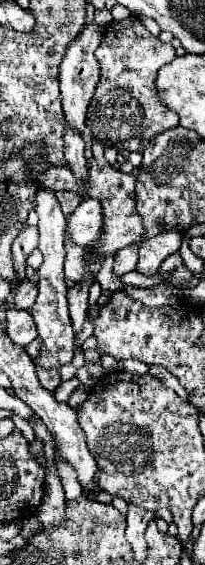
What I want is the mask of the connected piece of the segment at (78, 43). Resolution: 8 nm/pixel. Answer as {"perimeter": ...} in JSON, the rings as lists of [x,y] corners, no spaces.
{"perimeter":[[[90,24],[84,28],[84,32],[72,40],[72,44],[68,46],[68,52],[60,64],[60,90],[62,90],[62,106],[64,106],[64,124],[66,128],[82,134],[84,126],[86,126],[86,114],[88,114],[88,106],[90,100],[94,96],[94,88],[96,82],[100,78],[100,66],[96,62],[94,50],[100,46],[104,36],[104,28],[98,24]]]}

